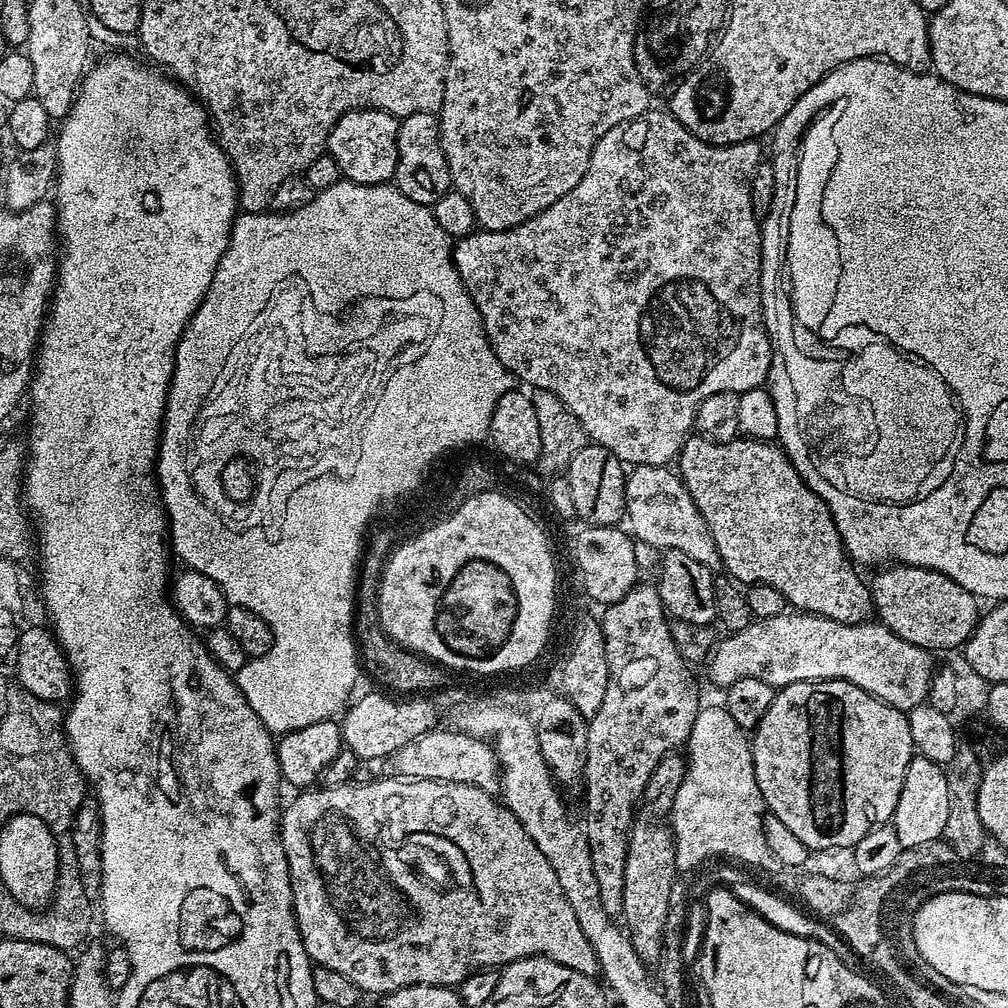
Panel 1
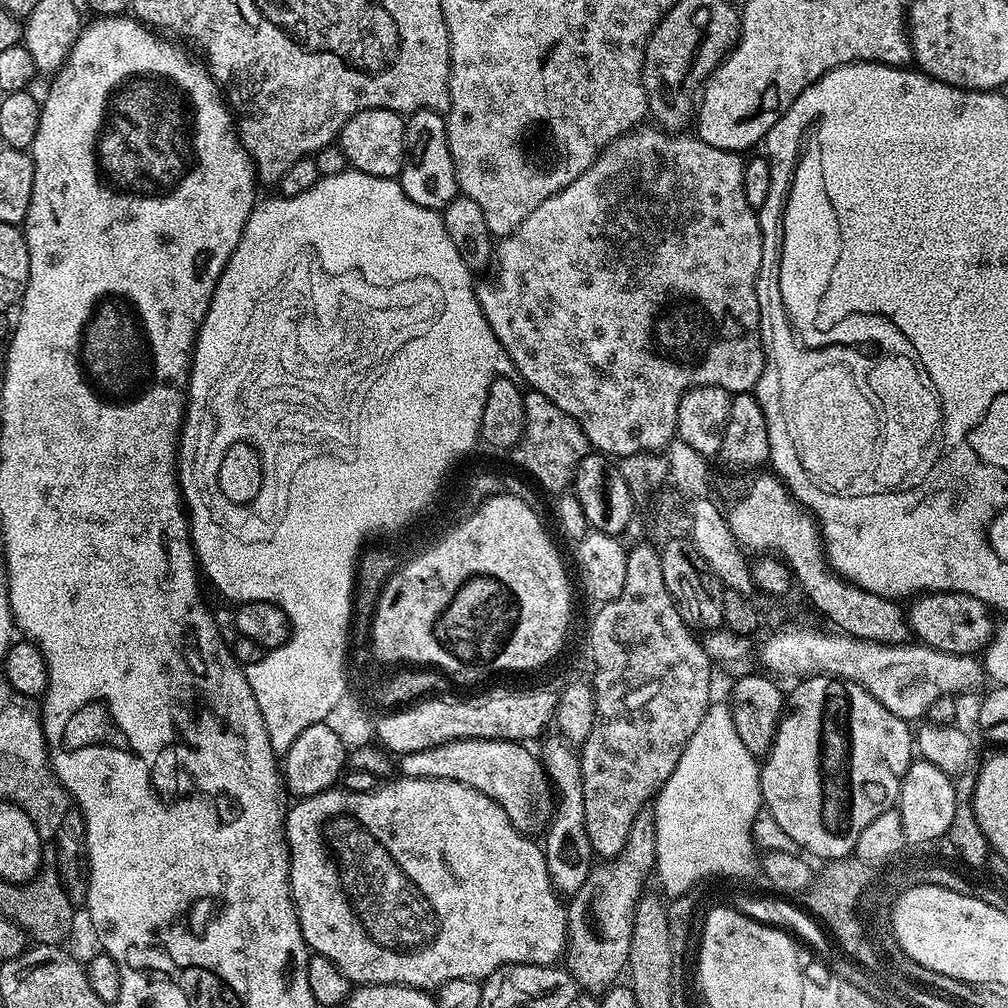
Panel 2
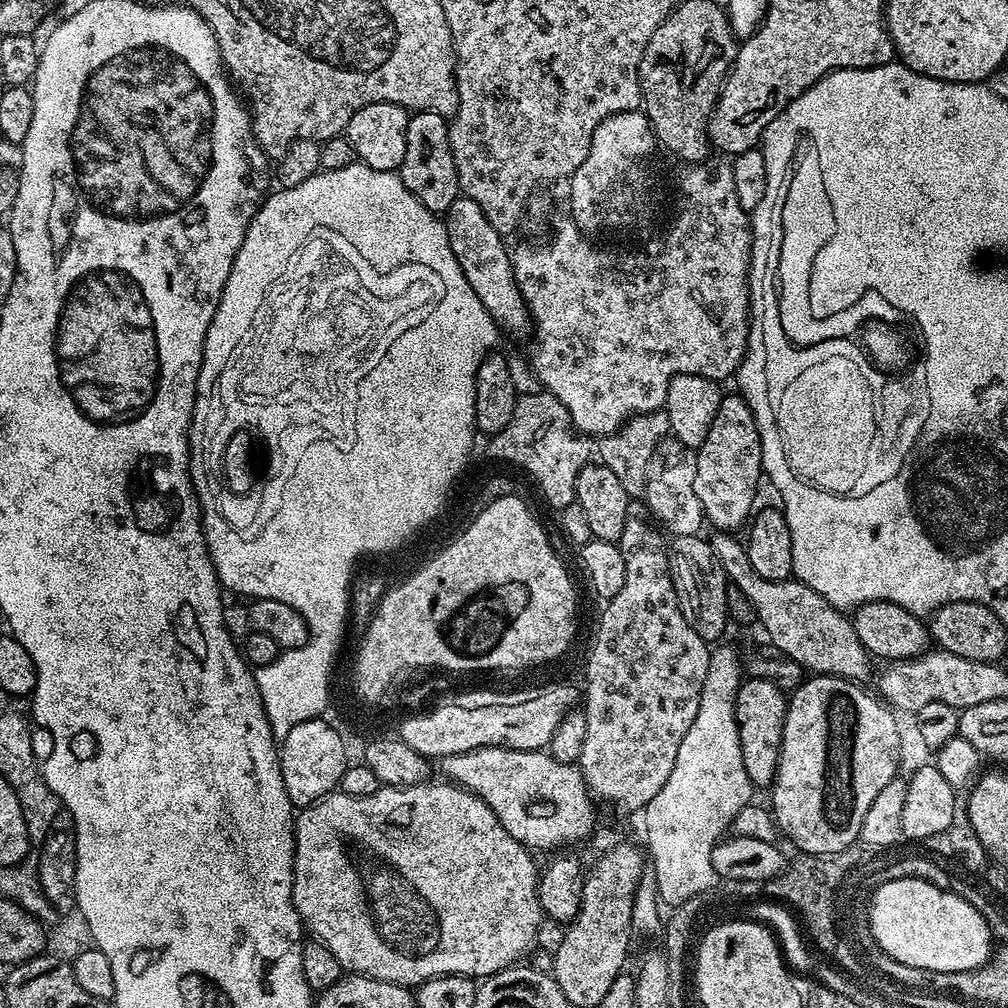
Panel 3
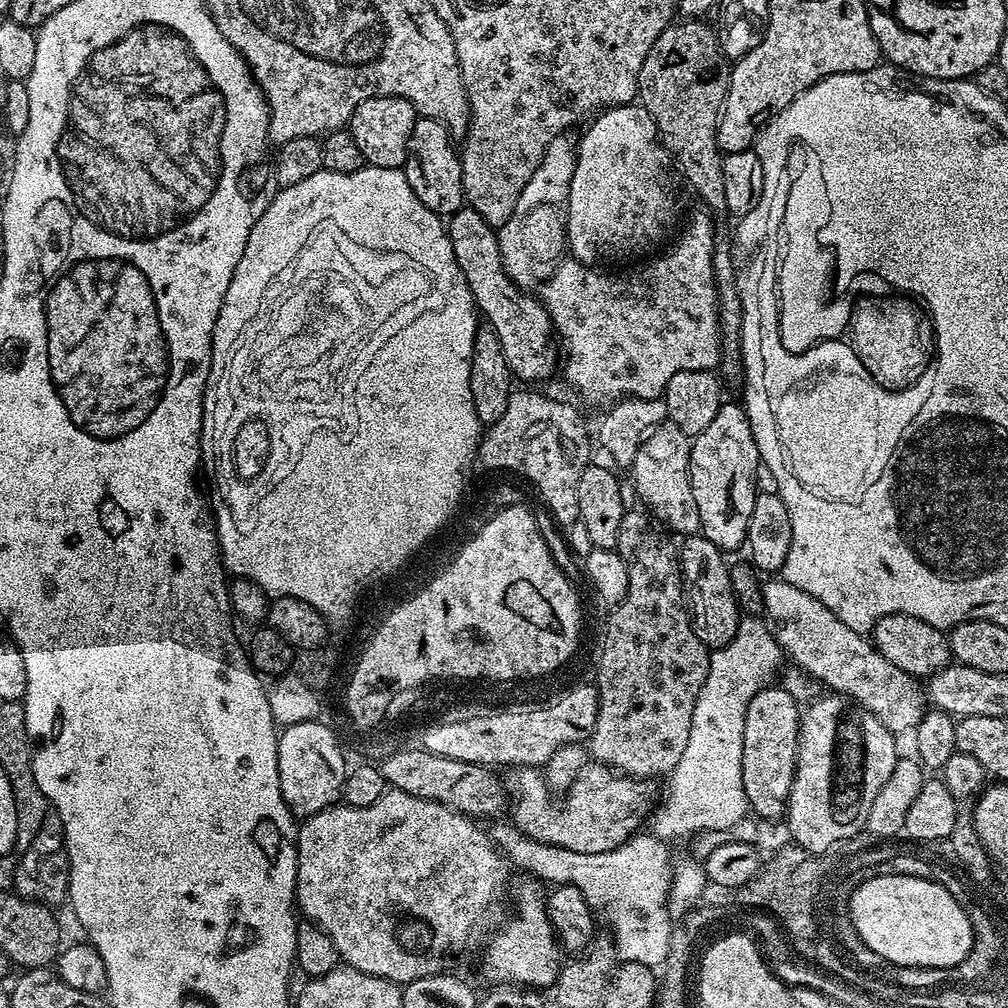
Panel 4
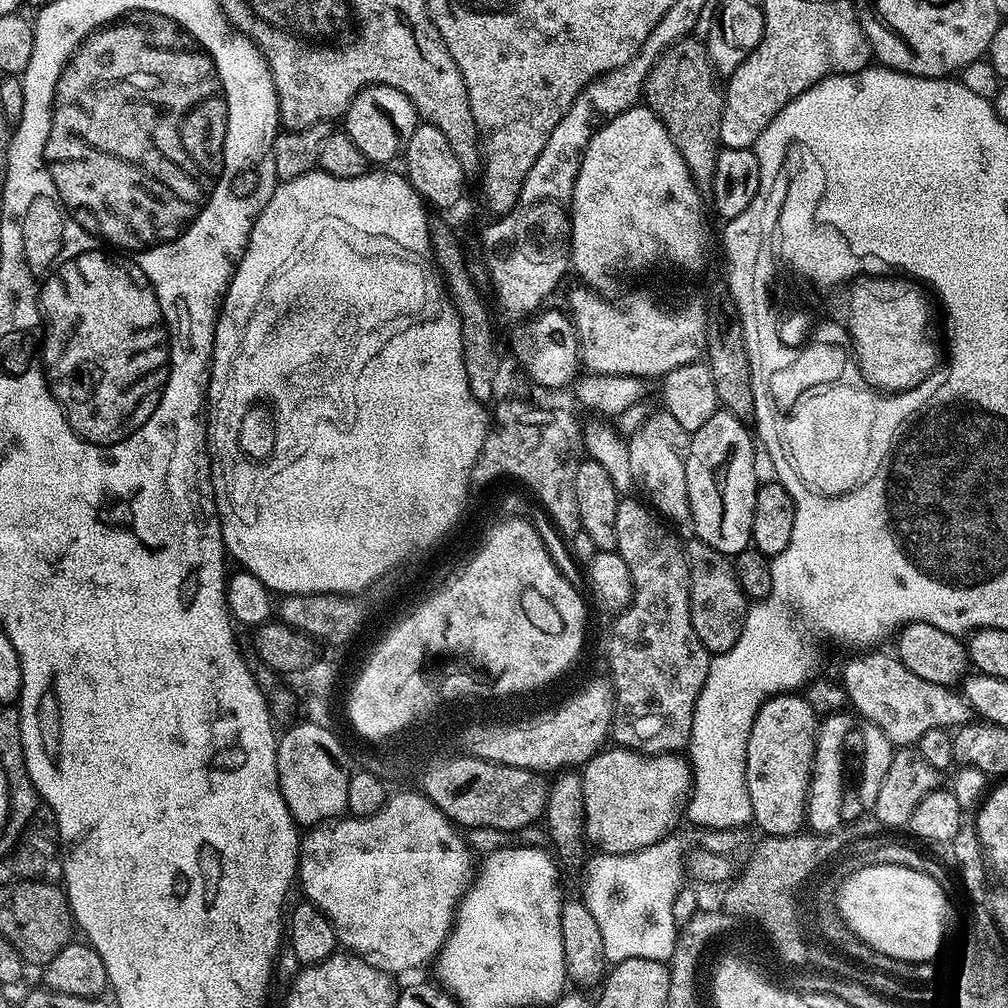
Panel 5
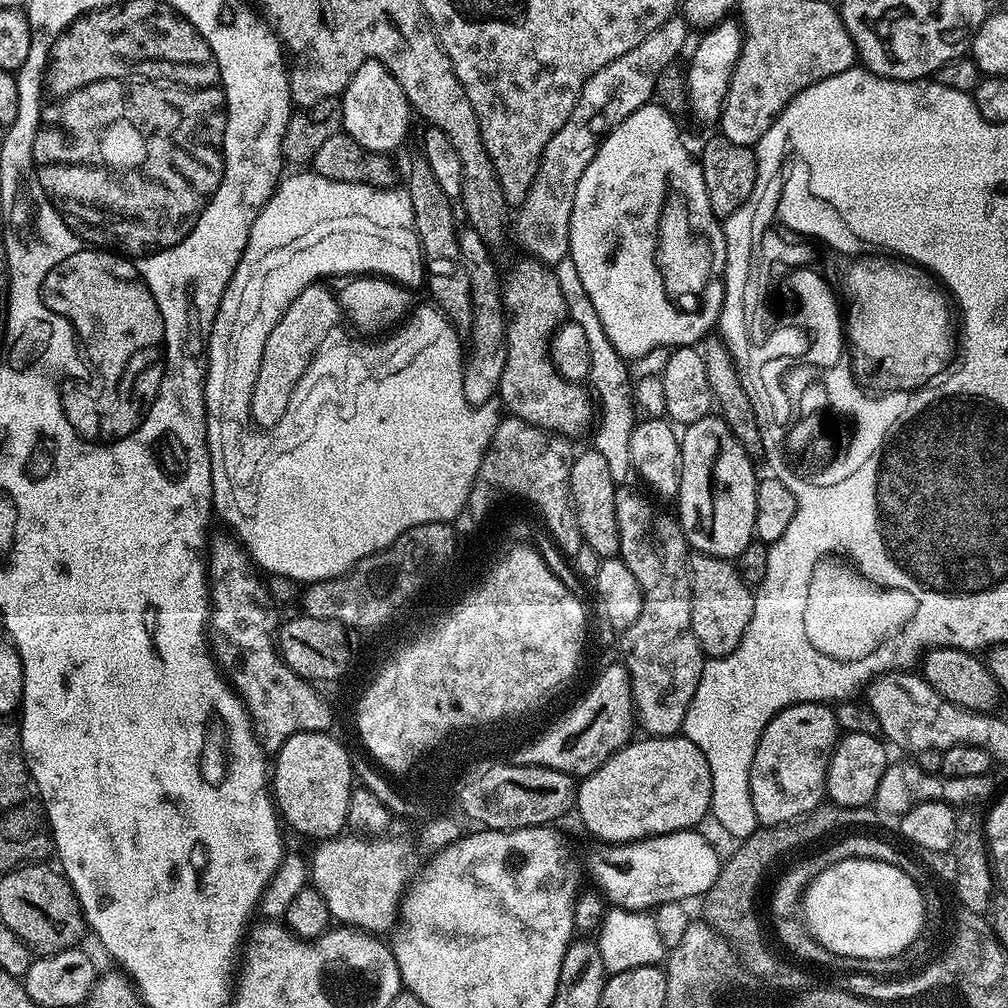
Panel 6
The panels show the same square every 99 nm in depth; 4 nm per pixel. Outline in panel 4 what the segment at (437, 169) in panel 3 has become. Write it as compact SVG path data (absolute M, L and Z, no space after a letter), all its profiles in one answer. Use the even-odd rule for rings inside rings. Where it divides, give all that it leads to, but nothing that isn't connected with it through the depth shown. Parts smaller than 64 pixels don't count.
M417 118L410 134L408 156L404 159L402 169L404 177L410 182L410 190L418 194L422 206L426 206L441 218L454 215L466 204L460 153L457 145L452 144L455 144L454 137L446 130L446 126L433 120Z

